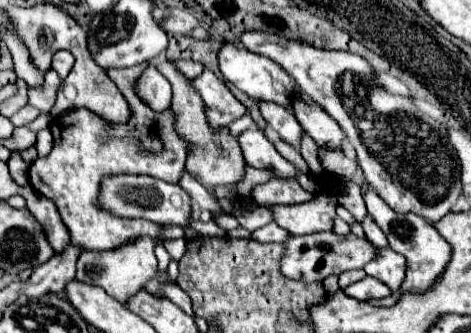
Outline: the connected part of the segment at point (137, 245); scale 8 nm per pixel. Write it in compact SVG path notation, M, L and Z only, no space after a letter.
M165 225L163 231L161 231L161 237L158 239L141 237L141 241L133 241L127 247L113 249L113 251L84 250L81 253L81 257L79 257L79 261L77 261L77 277L75 279L99 285L111 297L115 297L117 301L125 303L127 297L131 297L133 293L137 293L137 289L141 289L151 279L157 279L159 283L169 283L169 273L161 271L157 267L157 257L153 253L153 247L168 239L178 238L184 238L183 229L176 225Z

